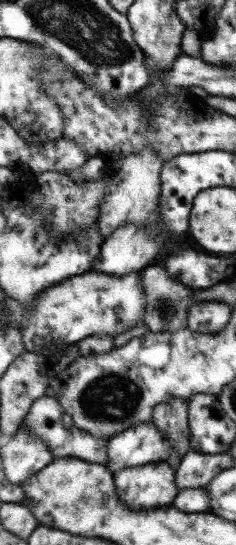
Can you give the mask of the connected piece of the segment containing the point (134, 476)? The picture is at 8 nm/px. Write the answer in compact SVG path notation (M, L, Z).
M162 460L112 472L117 499L135 511L169 506L177 495L174 470Z

